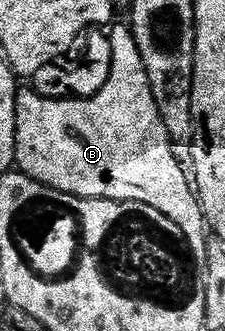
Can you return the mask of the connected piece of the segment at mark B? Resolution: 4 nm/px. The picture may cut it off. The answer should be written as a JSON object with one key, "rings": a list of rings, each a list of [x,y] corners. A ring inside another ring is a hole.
{"rings":[[[125,23],[116,25],[111,29],[111,71],[107,75],[107,83],[103,83],[103,87],[93,97],[58,99],[45,97],[36,91],[18,92],[17,165],[20,172],[26,173],[31,179],[67,195],[147,203],[147,207],[163,211],[163,215],[167,215],[167,219],[171,219],[171,223],[183,231],[194,266],[203,269],[206,265],[209,233],[201,204],[197,201],[194,186],[187,176],[186,166],[179,164],[173,154],[174,144],[163,127],[159,107],[155,107],[155,95],[151,95],[151,83],[143,67],[143,55],[139,55],[139,47],[133,38],[133,30]]]}

